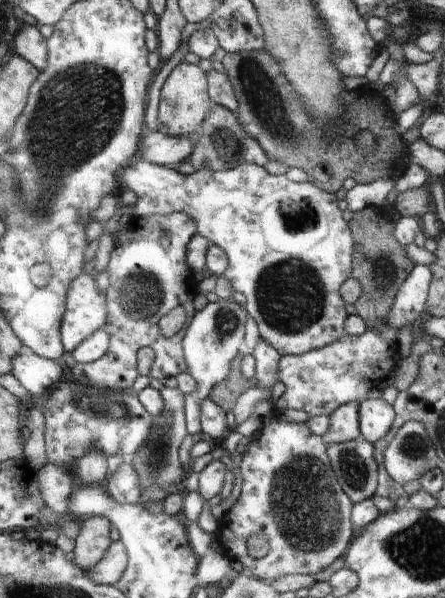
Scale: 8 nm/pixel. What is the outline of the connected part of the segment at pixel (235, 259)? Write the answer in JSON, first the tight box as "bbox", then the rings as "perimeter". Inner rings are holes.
{"bbox":[121,159,355,355],"perimeter":[[[137,159],[127,169],[121,171],[121,182],[123,188],[127,187],[138,194],[139,200],[136,203],[133,216],[153,217],[153,215],[171,215],[176,211],[180,211],[189,213],[189,215],[198,219],[200,234],[210,239],[213,245],[223,248],[223,251],[226,251],[226,254],[229,256],[229,265],[223,274],[225,279],[231,282],[235,291],[241,291],[245,295],[246,301],[243,306],[247,310],[248,317],[253,318],[255,323],[257,323],[260,339],[265,341],[265,343],[269,343],[280,355],[303,355],[307,351],[313,351],[337,342],[338,339],[343,337],[343,323],[346,323],[345,319],[349,318],[347,313],[345,313],[345,301],[339,295],[339,287],[347,279],[351,278],[353,273],[352,261],[355,243],[353,236],[349,233],[349,227],[347,227],[347,223],[345,223],[345,219],[343,219],[343,215],[339,211],[339,207],[337,207],[335,194],[325,191],[309,181],[292,182],[284,174],[272,175],[264,167],[251,165],[247,163],[247,160],[243,161],[239,167],[233,167],[233,169],[215,171],[212,168],[207,168],[206,170],[197,170],[191,175],[184,175],[175,169],[171,169],[169,166],[157,165],[157,163]]]}

